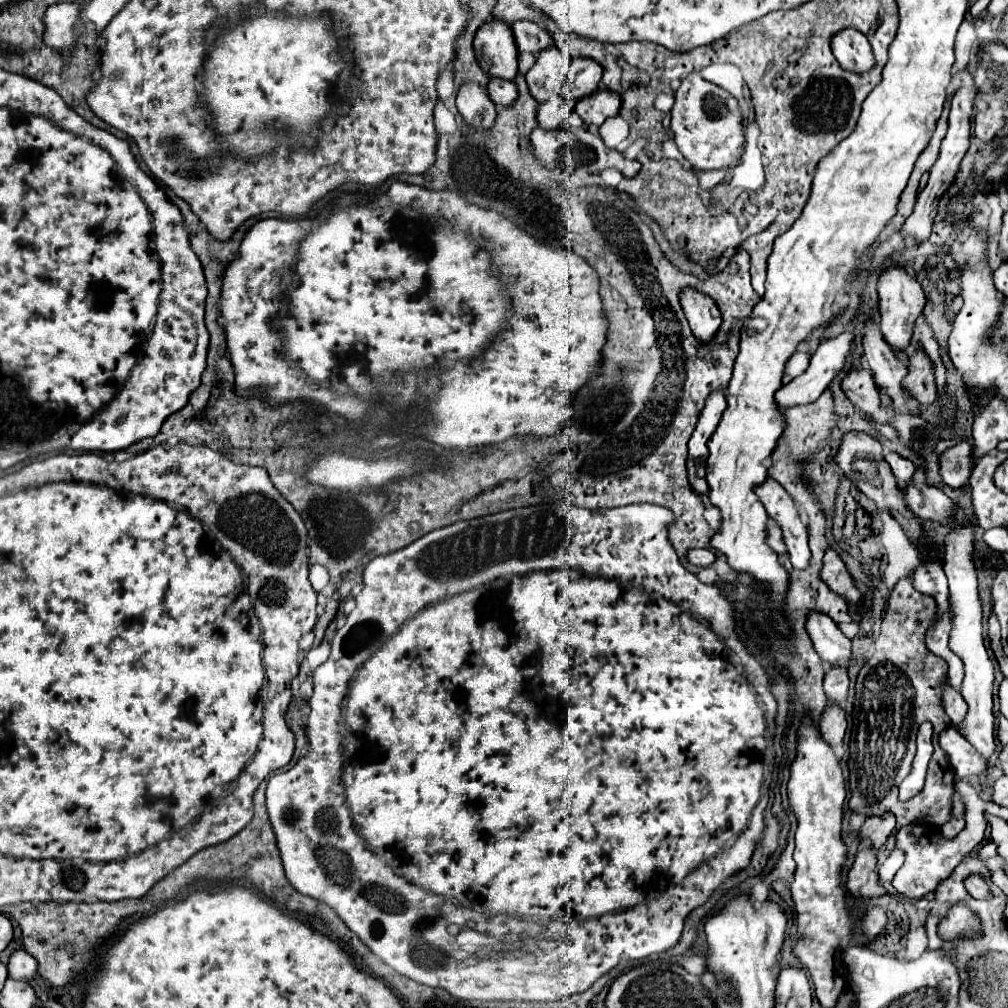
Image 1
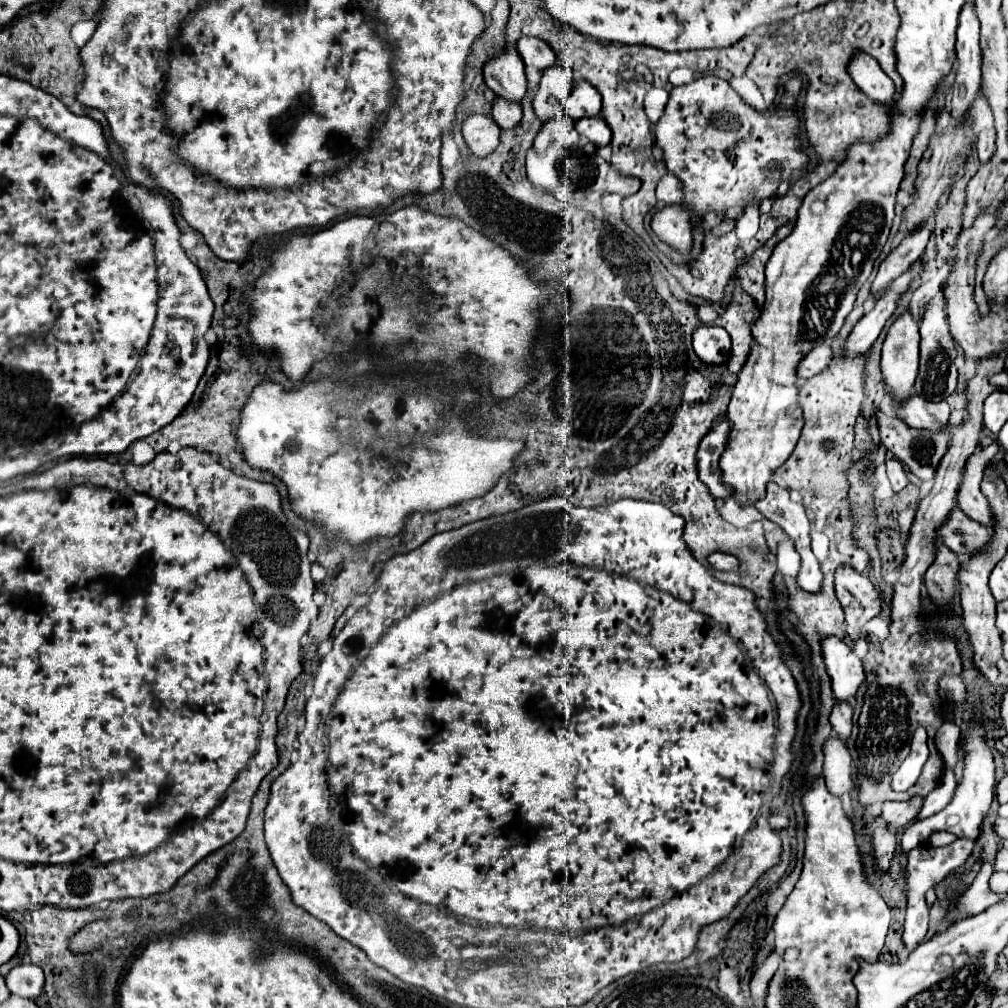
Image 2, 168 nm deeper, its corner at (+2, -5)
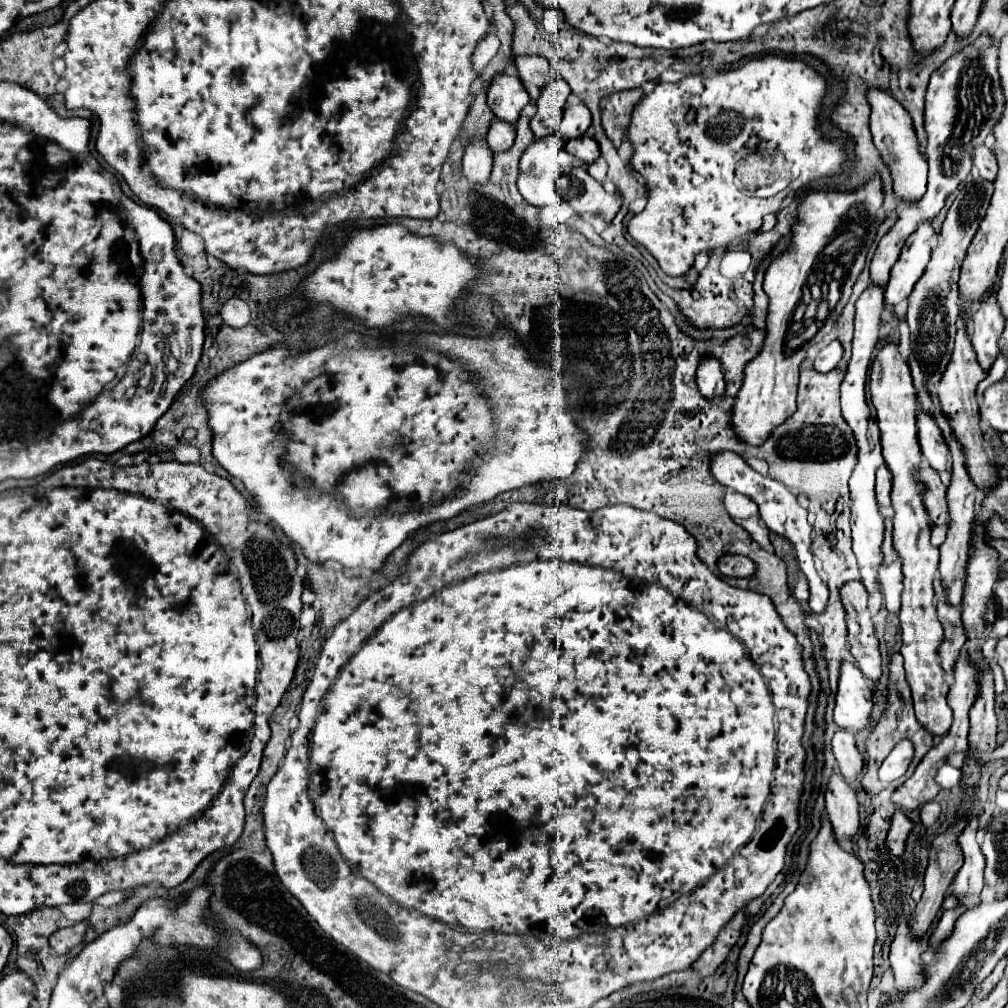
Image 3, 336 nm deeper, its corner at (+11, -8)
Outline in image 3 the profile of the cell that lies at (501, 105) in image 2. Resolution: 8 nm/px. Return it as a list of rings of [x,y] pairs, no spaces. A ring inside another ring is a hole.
[[[495,119],[491,123],[491,129],[487,133],[487,145],[493,153],[501,153],[507,151],[515,141],[515,125],[505,123],[501,119]]]

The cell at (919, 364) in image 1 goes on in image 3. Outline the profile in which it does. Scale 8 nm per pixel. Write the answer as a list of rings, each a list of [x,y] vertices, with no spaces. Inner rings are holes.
[[[985,179],[969,183],[963,191],[959,191],[957,199],[947,211],[947,217],[939,233],[939,243],[931,251],[931,261],[927,263],[923,277],[915,283],[915,289],[909,295],[909,307],[907,307],[905,319],[911,329],[909,367],[911,367],[915,387],[925,385],[933,389],[933,385],[939,383],[953,355],[955,335],[957,335],[957,317],[959,317],[959,307],[957,307],[959,271],[961,271],[961,263],[965,259],[967,247],[971,239],[975,237],[979,223],[983,221],[985,211],[991,203],[991,195],[993,195],[993,183]]]

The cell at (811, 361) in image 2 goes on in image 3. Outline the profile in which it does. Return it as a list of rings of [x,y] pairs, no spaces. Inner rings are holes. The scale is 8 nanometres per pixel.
[[[831,341],[827,347],[823,347],[817,353],[817,357],[813,361],[813,367],[817,371],[821,371],[821,373],[827,373],[827,371],[831,371],[831,369],[837,367],[837,363],[841,361],[841,357],[843,357],[843,345],[841,345],[841,341]]]

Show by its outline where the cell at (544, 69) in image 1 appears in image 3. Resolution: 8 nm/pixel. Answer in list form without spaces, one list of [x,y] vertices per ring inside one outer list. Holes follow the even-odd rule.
[[[557,77],[543,87],[541,97],[537,99],[537,115],[531,119],[531,131],[535,139],[543,139],[559,131],[569,93],[571,89],[563,77]]]

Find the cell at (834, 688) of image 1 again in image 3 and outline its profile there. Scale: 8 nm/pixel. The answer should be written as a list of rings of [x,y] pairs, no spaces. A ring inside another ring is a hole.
[[[837,731],[833,737],[833,753],[837,759],[837,765],[841,769],[843,779],[853,785],[857,775],[861,773],[865,759],[861,755],[861,751],[855,747],[855,737],[843,731]]]

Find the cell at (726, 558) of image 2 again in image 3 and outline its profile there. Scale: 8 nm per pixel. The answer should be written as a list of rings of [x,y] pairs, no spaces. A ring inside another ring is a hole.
[[[723,555],[719,559],[719,571],[725,577],[741,579],[741,577],[751,577],[757,571],[757,565],[745,555]]]

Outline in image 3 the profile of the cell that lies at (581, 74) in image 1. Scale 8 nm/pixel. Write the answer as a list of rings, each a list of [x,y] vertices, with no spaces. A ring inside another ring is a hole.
[[[577,103],[565,109],[559,131],[563,133],[565,139],[577,139],[583,137],[589,127],[591,127],[591,113],[583,103]]]

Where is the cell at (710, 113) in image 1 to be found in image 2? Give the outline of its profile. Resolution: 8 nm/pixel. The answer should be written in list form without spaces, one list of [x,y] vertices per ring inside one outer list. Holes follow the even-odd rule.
[[[716,76],[698,78],[670,92],[664,116],[656,124],[656,146],[664,150],[666,168],[682,180],[686,202],[682,206],[666,206],[654,214],[652,230],[658,234],[662,242],[674,246],[680,252],[688,252],[692,246],[692,214],[702,218],[710,210],[726,214],[728,208],[736,204],[742,208],[750,204],[760,204],[764,198],[772,198],[776,194],[774,186],[778,186],[772,184],[770,178],[766,178],[766,172],[778,172],[782,176],[790,170],[800,170],[804,164],[805,169],[807,168],[808,158],[800,150],[800,128],[796,112],[796,98],[800,86],[800,78],[792,78],[786,84],[786,94],[782,96],[774,112],[756,112],[744,100],[740,100],[740,96],[732,90],[732,86],[726,80]]]

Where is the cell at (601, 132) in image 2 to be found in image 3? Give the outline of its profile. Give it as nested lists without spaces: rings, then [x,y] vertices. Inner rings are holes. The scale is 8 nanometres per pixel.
[[[579,137],[579,139],[571,139],[567,141],[567,151],[571,155],[575,155],[577,159],[581,159],[583,163],[593,163],[599,157],[599,145],[595,139],[591,137]]]

